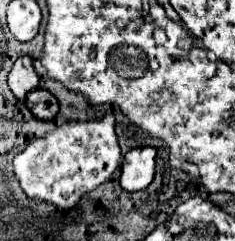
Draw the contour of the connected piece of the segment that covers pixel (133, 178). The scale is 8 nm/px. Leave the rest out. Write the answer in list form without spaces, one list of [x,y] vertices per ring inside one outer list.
[[[138,147],[124,155],[120,185],[126,191],[142,191],[146,189],[156,173],[156,149],[154,147]]]

